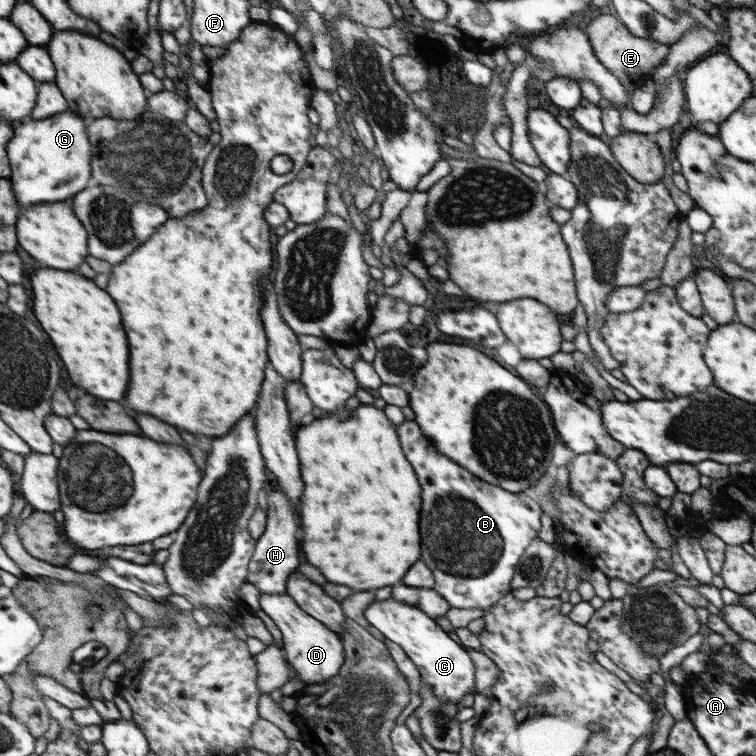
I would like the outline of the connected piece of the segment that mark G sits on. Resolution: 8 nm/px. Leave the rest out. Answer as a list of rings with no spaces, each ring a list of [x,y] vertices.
[[[65,110],[62,114],[44,120],[32,119],[25,124],[15,127],[15,137],[9,141],[7,152],[13,170],[10,176],[13,180],[13,192],[19,202],[21,211],[29,206],[35,206],[45,202],[61,202],[75,196],[77,192],[85,190],[91,178],[91,142],[89,142],[89,130],[87,122],[83,122],[75,111]]]

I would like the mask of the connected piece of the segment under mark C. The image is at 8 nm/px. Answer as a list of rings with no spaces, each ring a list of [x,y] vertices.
[[[395,600],[373,602],[365,610],[365,620],[391,642],[395,642],[415,665],[423,683],[428,683],[435,697],[458,705],[459,696],[473,688],[473,662],[461,646],[457,646],[447,634],[421,610],[405,606]]]

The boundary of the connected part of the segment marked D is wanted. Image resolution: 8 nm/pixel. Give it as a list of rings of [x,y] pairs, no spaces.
[[[259,594],[259,607],[277,626],[281,633],[284,659],[305,684],[323,684],[334,677],[339,667],[345,664],[345,651],[341,634],[337,634],[322,622],[307,614],[289,595]]]

